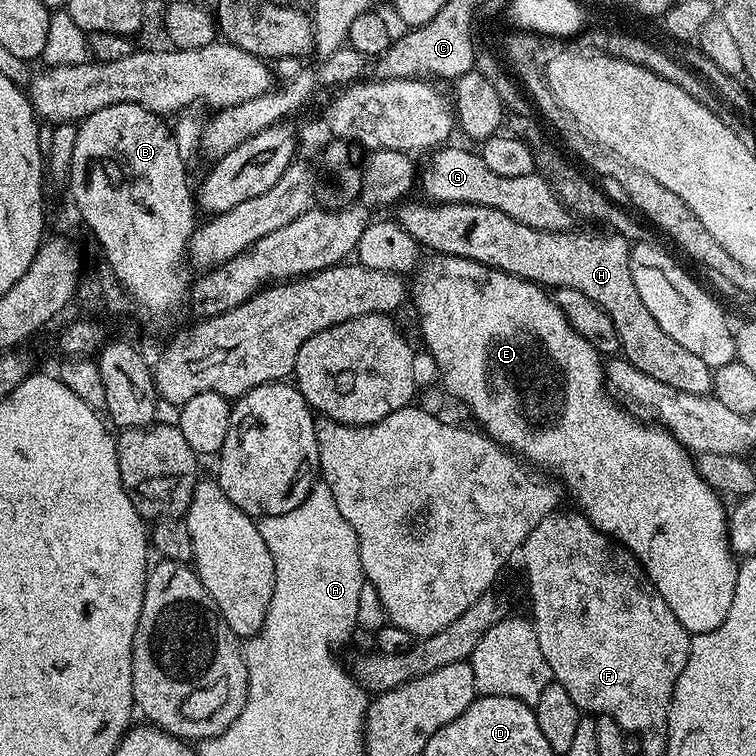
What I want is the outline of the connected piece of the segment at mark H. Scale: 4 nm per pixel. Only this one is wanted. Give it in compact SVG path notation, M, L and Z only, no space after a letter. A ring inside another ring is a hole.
M408 203L399 205L398 224L409 232L417 245L425 244L433 248L433 253L442 256L482 262L487 268L497 268L523 280L531 280L548 290L582 290L586 298L610 314L614 330L618 330L623 359L642 370L642 374L650 374L650 378L658 378L658 382L686 394L706 396L712 392L713 369L708 368L702 358L690 354L690 350L678 346L678 342L662 331L658 322L654 322L650 310L642 306L642 298L638 298L638 289L630 276L630 243L626 238L615 234L591 236L588 232L577 230L534 230L530 226L522 226L522 222L514 222L510 214L502 214L502 210L488 206Z

